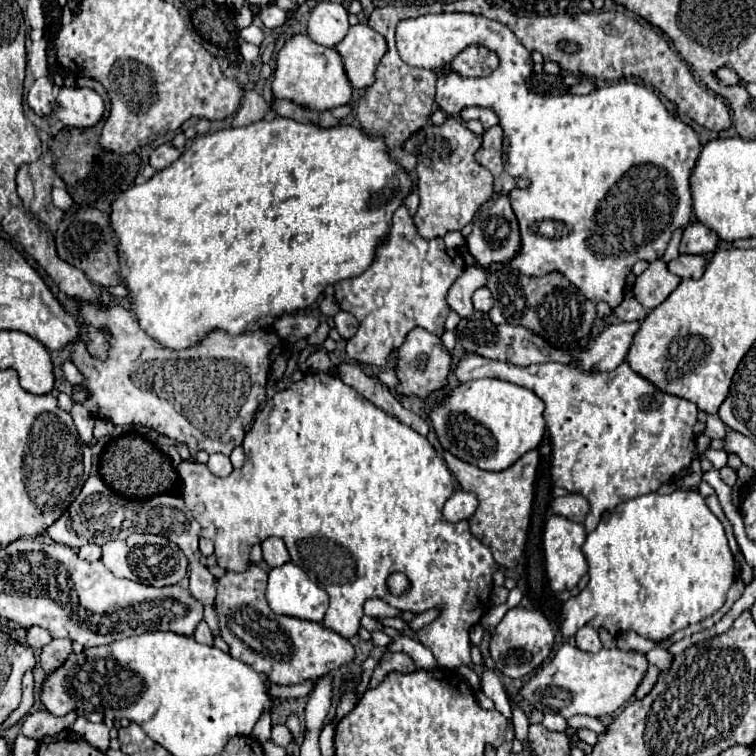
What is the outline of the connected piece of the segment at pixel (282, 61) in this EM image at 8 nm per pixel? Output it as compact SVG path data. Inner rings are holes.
M297 33L285 39L277 53L277 69L271 87L277 99L291 99L293 103L315 107L319 111L341 107L351 101L351 83L347 79L341 55L335 49L315 43L307 33Z

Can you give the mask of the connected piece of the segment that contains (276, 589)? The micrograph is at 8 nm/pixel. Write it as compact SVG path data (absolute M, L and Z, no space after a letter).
M285 563L269 571L269 607L277 615L291 615L307 621L321 621L329 607L329 595L317 587L295 563Z

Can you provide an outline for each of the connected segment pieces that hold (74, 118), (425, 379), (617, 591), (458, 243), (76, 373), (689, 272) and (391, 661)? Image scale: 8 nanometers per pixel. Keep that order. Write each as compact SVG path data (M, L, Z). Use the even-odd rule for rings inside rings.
M61 87L55 115L69 127L93 127L103 117L103 99L87 87Z
M421 327L411 329L403 347L399 347L397 351L397 377L399 377L397 391L403 395L425 397L431 391L443 387L449 373L451 373L451 357L443 347L441 339Z
M677 489L669 495L659 495L659 493L649 493L649 495L641 495L637 499L631 499L631 501L623 501L619 503L619 507L615 507L607 519L603 519L597 529L593 533L587 535L587 541L583 545L583 553L585 553L585 559L589 563L589 585L577 595L577 597L571 597L569 601L565 601L562 604L562 622L561 633L564 637L573 637L583 625L591 623L593 627L599 625L599 605L597 603L603 603L603 627L615 635L615 633L621 633L621 631L635 631L639 633L641 637L645 639L653 639L653 641L659 641L667 635L673 635L675 631L679 629L685 629L687 625L693 625L693 623L699 623L707 617L711 617L715 611L719 611L725 603L725 595L729 591L729 587L733 585L735 581L735 559L733 559L733 553L729 549L729 543L727 543L727 537L725 537L725 529L721 525L721 521L711 513L711 509L707 507L705 499L695 493L695 491L683 491L683 489Z
M459 231L447 233L447 235L443 237L443 241L445 241L447 249L455 249L455 251L459 251L459 253L467 253L467 241L465 241L465 237L463 237Z
M65 361L65 365L63 365L63 373L65 373L65 379L67 379L73 387L77 387L77 389L85 389L85 377L83 377L83 373L75 367L73 361Z
M679 255L677 259L669 261L667 267L673 275L685 279L685 277L691 277L691 279L699 279L705 271L705 257L701 255Z
M387 651L387 653L381 657L379 665L375 667L375 671L373 671L373 675L371 675L371 681L369 681L369 687L377 687L377 685L383 681L383 677L385 677L387 673L391 673L391 671L411 673L413 669L415 669L415 663L413 663L413 659L411 659L409 655Z

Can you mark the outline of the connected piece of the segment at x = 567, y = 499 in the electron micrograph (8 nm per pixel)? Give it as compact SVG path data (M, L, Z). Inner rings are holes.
M571 493L571 495L565 495L565 497L555 497L553 503L551 503L551 509L557 515L563 515L563 517L577 521L577 523L583 523L585 515L589 511L589 503L587 503L585 497Z

